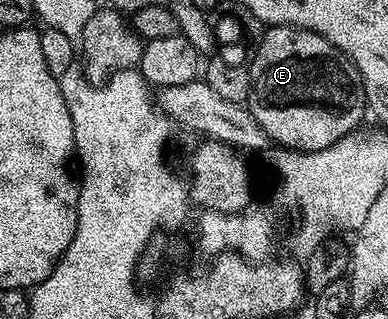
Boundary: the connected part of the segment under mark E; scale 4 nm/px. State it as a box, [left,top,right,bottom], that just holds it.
[248,26,367,151]

